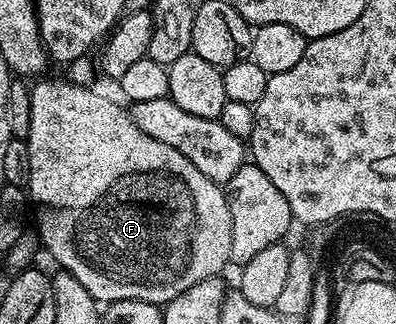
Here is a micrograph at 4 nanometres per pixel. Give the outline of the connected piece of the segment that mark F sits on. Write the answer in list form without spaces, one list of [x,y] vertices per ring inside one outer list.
[[[37,79],[32,82],[29,89],[29,102],[31,103],[31,127],[29,128],[29,154],[31,155],[31,171],[29,172],[29,183],[27,186],[28,200],[35,206],[37,204],[37,230],[36,236],[39,238],[40,244],[58,261],[60,268],[66,273],[70,273],[75,279],[79,279],[79,283],[83,283],[83,287],[87,287],[87,291],[91,291],[91,295],[99,303],[108,303],[110,301],[122,301],[123,299],[139,299],[146,301],[152,305],[164,306],[166,301],[175,299],[175,295],[179,295],[183,291],[187,291],[187,287],[195,287],[195,283],[199,283],[208,277],[218,276],[224,265],[230,264],[229,256],[231,255],[231,211],[229,204],[225,198],[225,190],[222,186],[217,185],[211,179],[207,179],[207,175],[203,175],[203,171],[199,171],[199,167],[195,167],[195,163],[191,163],[191,159],[187,159],[183,155],[179,155],[179,151],[175,151],[175,147],[167,147],[167,143],[159,143],[159,139],[151,139],[151,135],[146,135],[143,131],[139,131],[139,127],[135,127],[132,112],[120,100],[112,101],[109,97],[104,97],[101,93],[96,93],[96,88],[87,85],[75,85],[68,79],[62,81],[41,81],[45,79]]]

